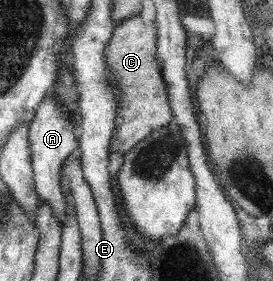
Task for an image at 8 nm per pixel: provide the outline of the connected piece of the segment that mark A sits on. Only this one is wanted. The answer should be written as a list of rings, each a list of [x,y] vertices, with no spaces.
[[[52,87],[46,91],[46,96],[38,104],[32,120],[27,125],[33,186],[35,187],[36,195],[41,201],[47,203],[47,206],[52,211],[52,216],[56,218],[58,224],[61,224],[62,220],[64,220],[67,210],[65,204],[67,201],[59,184],[59,173],[61,173],[63,161],[66,160],[68,155],[77,150],[78,145],[77,137],[75,136],[75,124],[72,123],[73,120],[68,118],[64,108],[56,102],[56,94],[54,94],[54,87]]]

